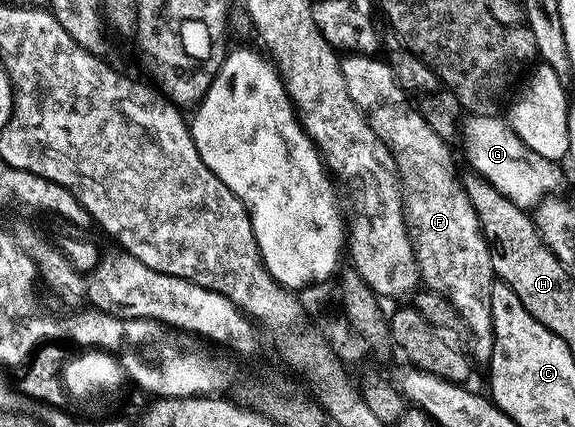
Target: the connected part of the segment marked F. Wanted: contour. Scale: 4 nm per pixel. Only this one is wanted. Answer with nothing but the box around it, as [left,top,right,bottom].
[339,54,493,359]

